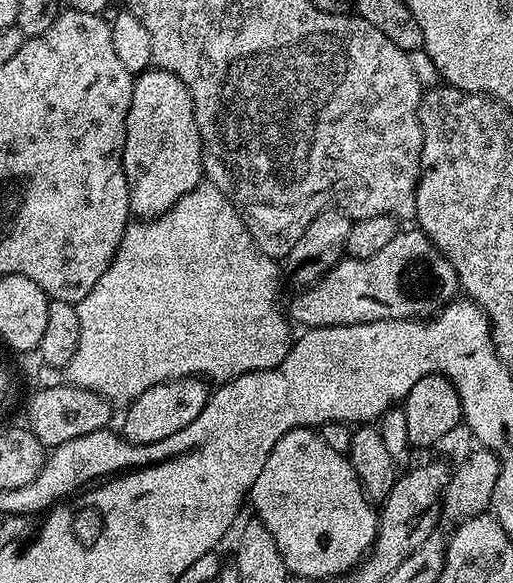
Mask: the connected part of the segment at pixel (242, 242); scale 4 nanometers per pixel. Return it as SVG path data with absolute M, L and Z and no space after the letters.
M208 182L198 184L169 212L146 219L144 222L131 222L126 226L121 245L111 266L107 266L103 278L95 282L91 294L87 294L87 298L83 298L76 305L79 314L79 350L75 350L75 358L71 358L71 362L67 362L67 366L60 369L64 383L104 396L110 405L128 406L135 398L139 398L139 394L143 394L143 390L151 390L151 386L180 376L200 376L213 382L224 382L239 378L248 372L279 366L279 362L283 362L283 358L287 358L289 353L291 324L286 313L282 309L282 313L277 309L277 264L278 261L274 257L259 250L259 246L251 238L247 226L234 210L230 200L214 184Z

